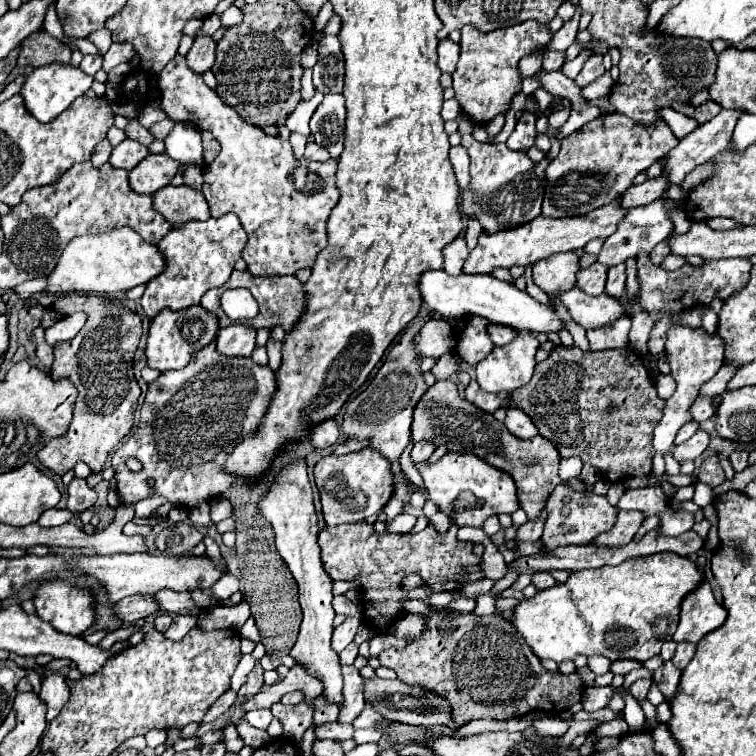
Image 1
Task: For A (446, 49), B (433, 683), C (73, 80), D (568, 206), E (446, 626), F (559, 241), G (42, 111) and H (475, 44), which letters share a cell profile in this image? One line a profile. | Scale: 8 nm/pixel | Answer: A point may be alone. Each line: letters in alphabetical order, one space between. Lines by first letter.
A
B E
C G
D
F
H

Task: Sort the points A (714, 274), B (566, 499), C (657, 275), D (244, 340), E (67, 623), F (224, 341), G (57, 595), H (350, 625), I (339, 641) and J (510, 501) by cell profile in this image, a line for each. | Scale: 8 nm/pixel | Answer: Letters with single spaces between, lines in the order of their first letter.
A C
B
D F
E G
H I
J

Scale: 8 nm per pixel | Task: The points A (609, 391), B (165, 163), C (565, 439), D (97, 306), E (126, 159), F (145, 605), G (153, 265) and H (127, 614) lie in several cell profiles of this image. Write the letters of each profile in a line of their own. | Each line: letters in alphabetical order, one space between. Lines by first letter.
A C
B
D
E
F H
G

